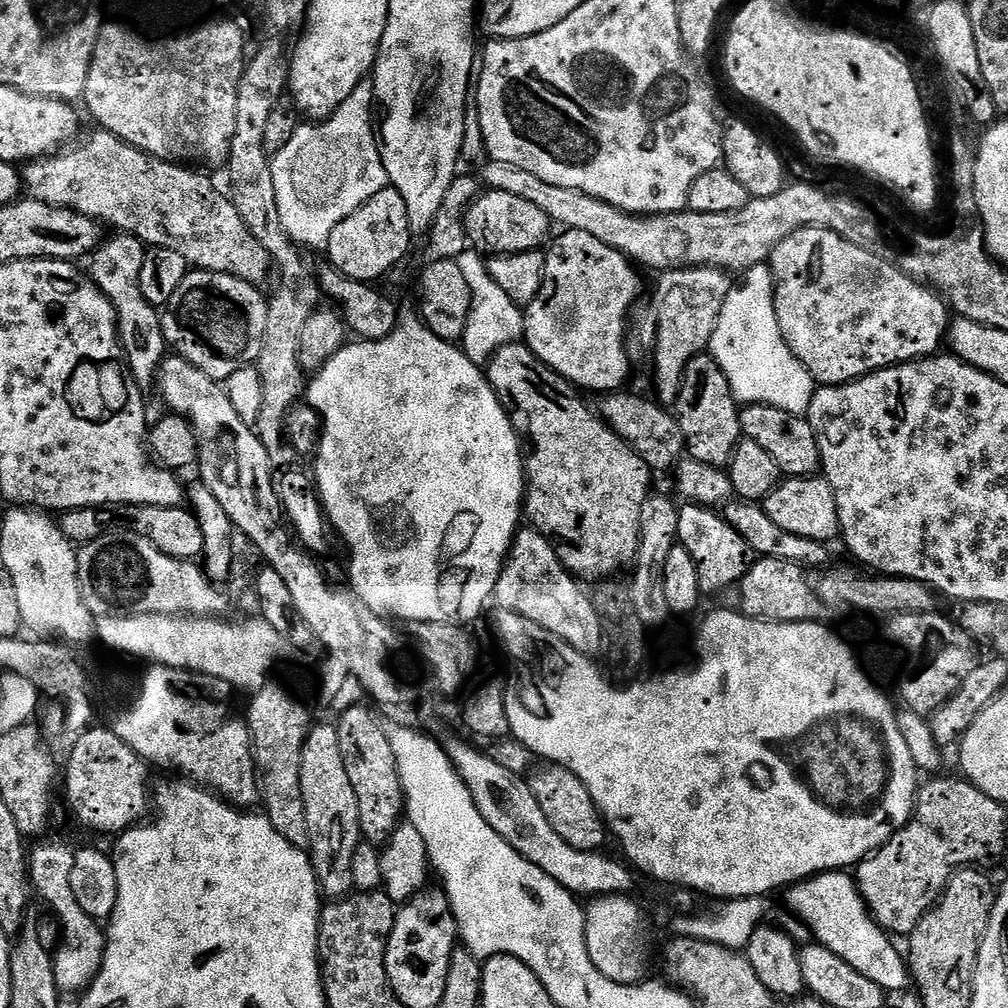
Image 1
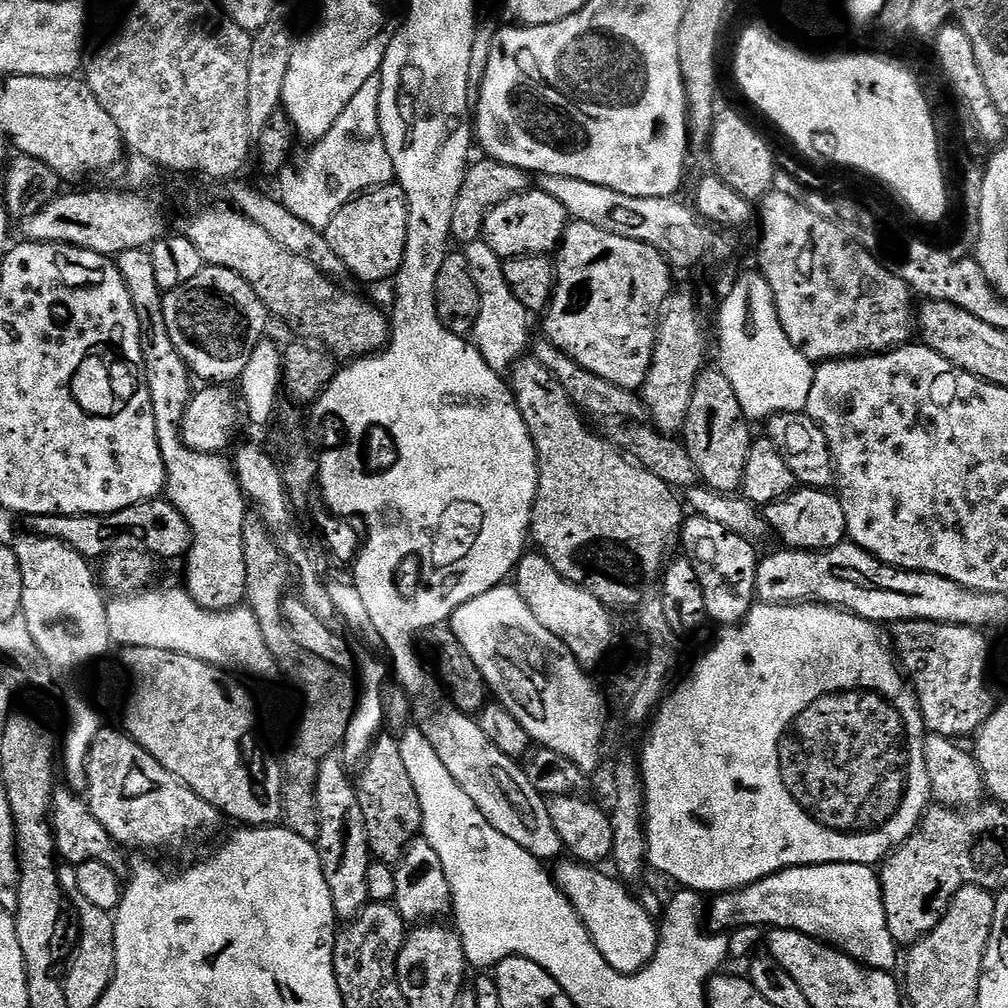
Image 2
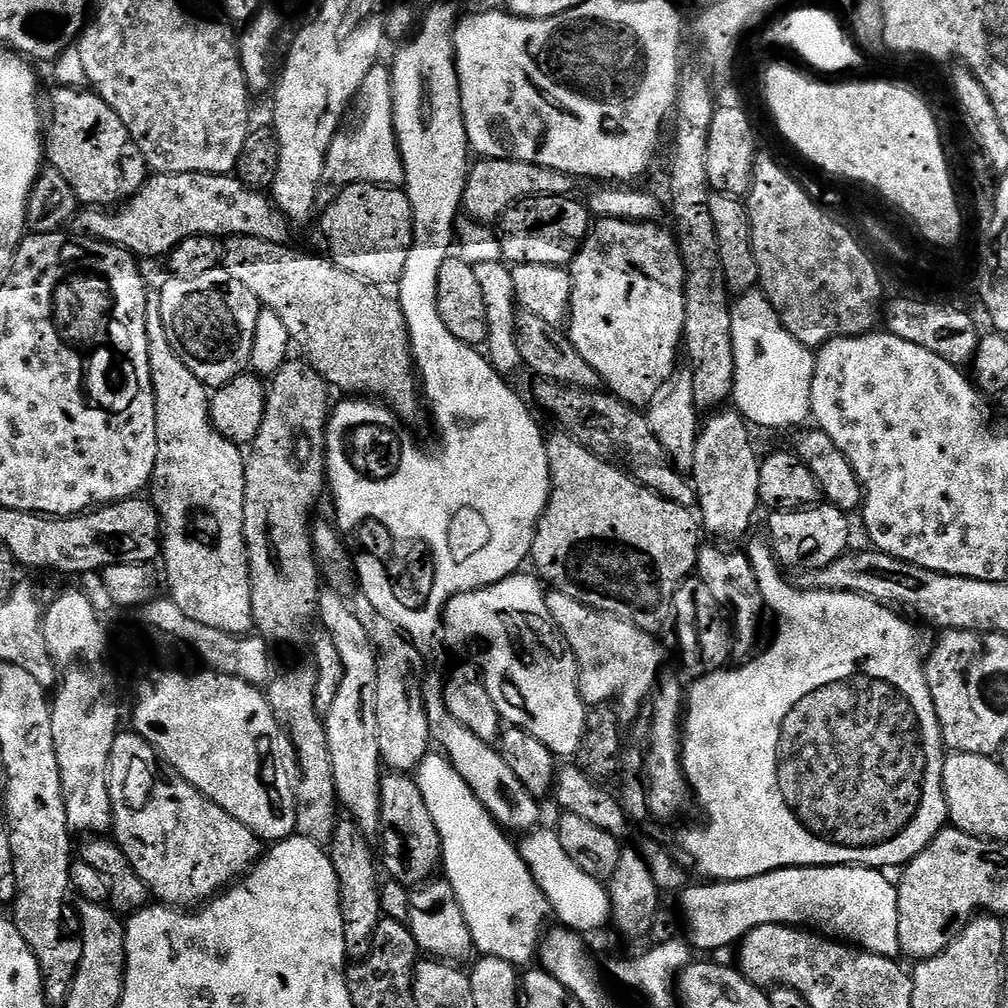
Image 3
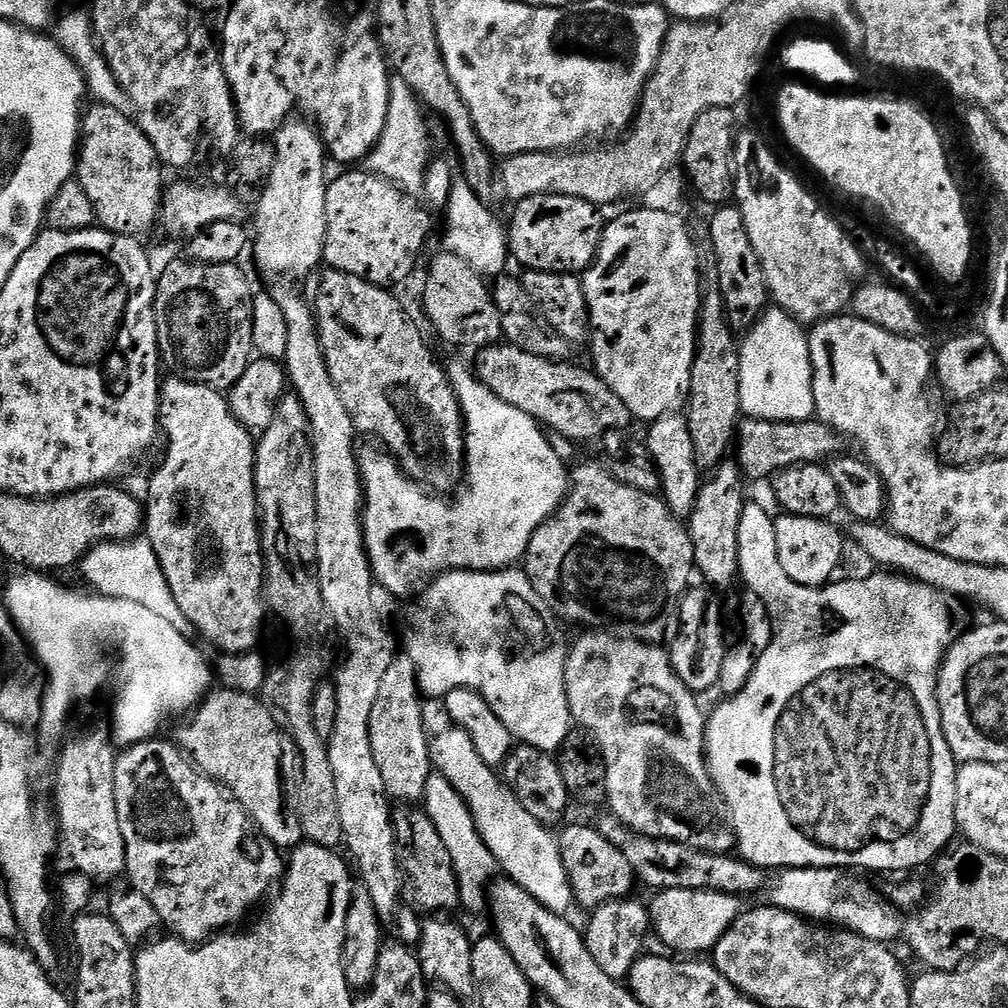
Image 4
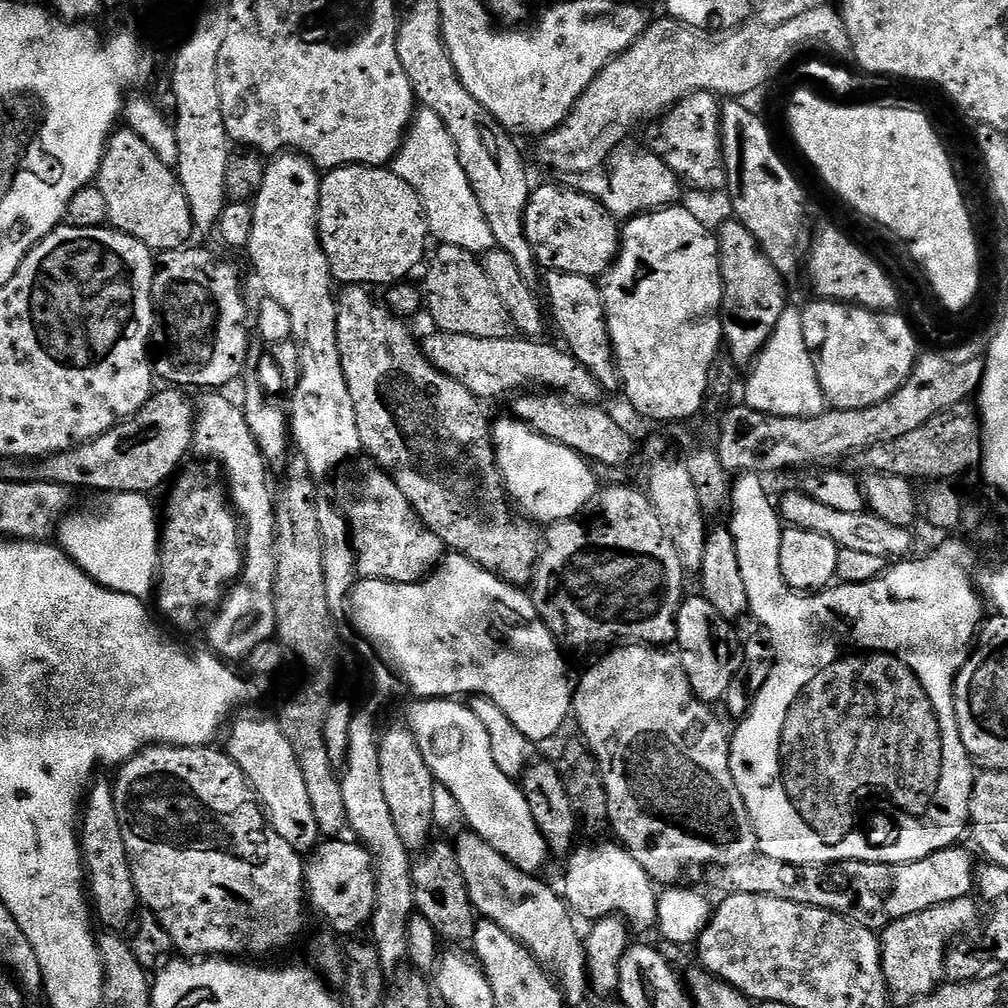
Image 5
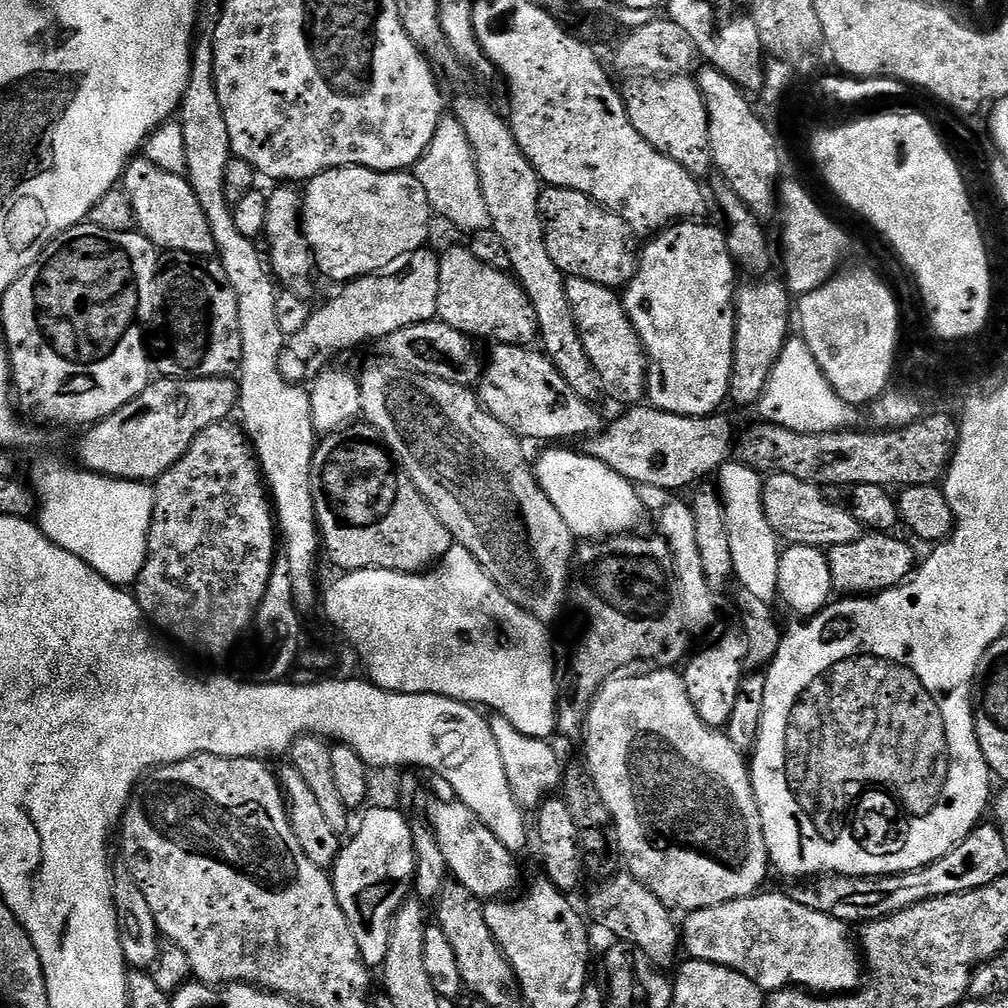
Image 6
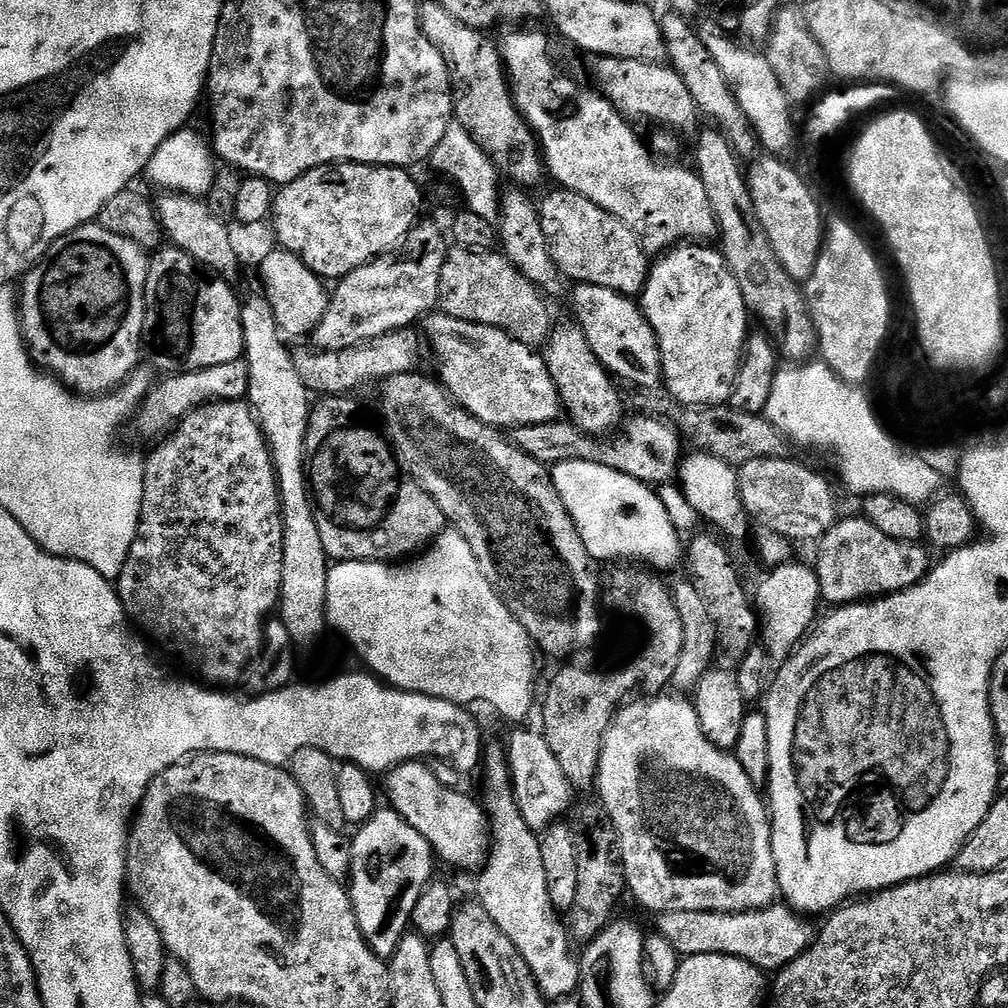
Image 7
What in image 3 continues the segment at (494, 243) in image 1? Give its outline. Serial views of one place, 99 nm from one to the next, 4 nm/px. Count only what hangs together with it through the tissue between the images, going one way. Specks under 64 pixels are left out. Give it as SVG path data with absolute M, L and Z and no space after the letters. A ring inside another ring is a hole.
M571 195L566 196L538 196L534 200L521 200L519 204L515 204L509 211L505 212L498 224L498 235L500 238L500 255L509 265L515 266L518 264L541 264L542 266L568 266L571 265L573 258L576 257L576 251L583 244L584 239L590 231L590 213L583 203L580 204L576 200L572 200Z

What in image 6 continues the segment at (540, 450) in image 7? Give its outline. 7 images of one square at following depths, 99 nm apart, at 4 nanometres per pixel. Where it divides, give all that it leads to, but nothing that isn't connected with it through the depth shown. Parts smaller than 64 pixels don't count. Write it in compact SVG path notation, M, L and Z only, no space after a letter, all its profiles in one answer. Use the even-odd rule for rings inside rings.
M632 406L612 425L589 435L583 441L584 455L610 466L631 484L649 484L664 488L669 494L675 488L695 485L708 475L719 473L734 452L732 424L721 414L679 416L651 406Z

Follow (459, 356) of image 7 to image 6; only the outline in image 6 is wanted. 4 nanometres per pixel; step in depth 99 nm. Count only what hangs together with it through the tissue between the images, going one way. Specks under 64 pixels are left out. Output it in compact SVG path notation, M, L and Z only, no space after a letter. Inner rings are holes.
M496 344L493 352L486 356L478 381L478 395L482 407L502 426L506 426L514 435L528 440L552 440L548 442L568 442L574 436L587 437L601 431L600 416L596 413L596 404L583 400L574 389L568 385L566 378L558 374L556 367L549 362L543 351L528 352L527 347L519 344Z

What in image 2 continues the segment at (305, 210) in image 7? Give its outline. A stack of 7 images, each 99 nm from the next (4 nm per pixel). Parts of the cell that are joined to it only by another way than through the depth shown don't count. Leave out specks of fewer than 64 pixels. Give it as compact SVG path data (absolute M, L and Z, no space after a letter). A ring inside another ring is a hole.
M385 186L363 193L342 206L342 210L330 218L330 226L323 229L323 233L353 277L376 284L379 280L391 281L402 266L407 229L408 203L403 190L398 186Z

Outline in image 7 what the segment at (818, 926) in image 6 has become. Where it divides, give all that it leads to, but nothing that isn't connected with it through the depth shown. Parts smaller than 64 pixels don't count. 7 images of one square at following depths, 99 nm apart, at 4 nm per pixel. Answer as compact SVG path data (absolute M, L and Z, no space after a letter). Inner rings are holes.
M784 902L748 912L665 912L655 920L660 927L657 928L659 935L666 937L681 957L720 953L742 958L761 970L785 968L801 956L814 939L814 928L804 921L807 919Z

